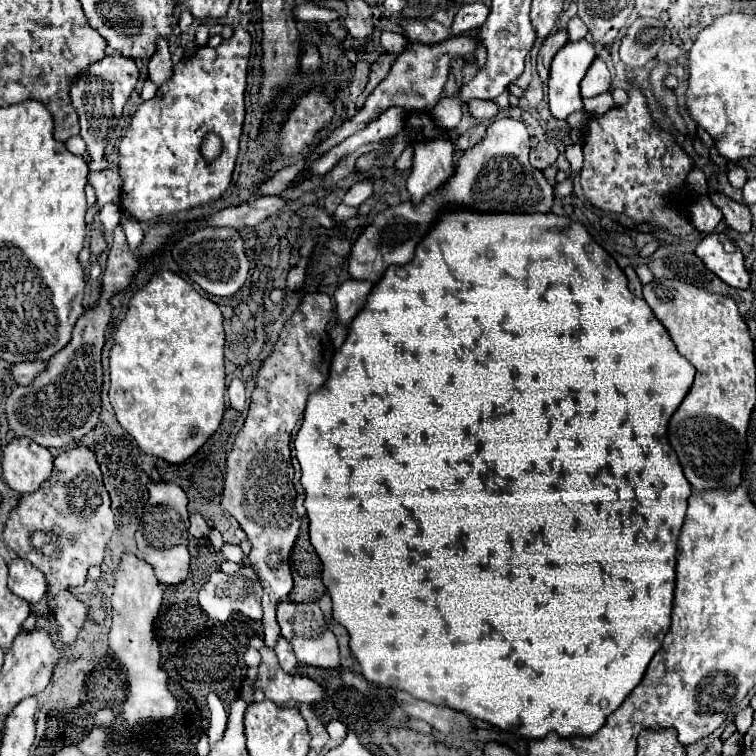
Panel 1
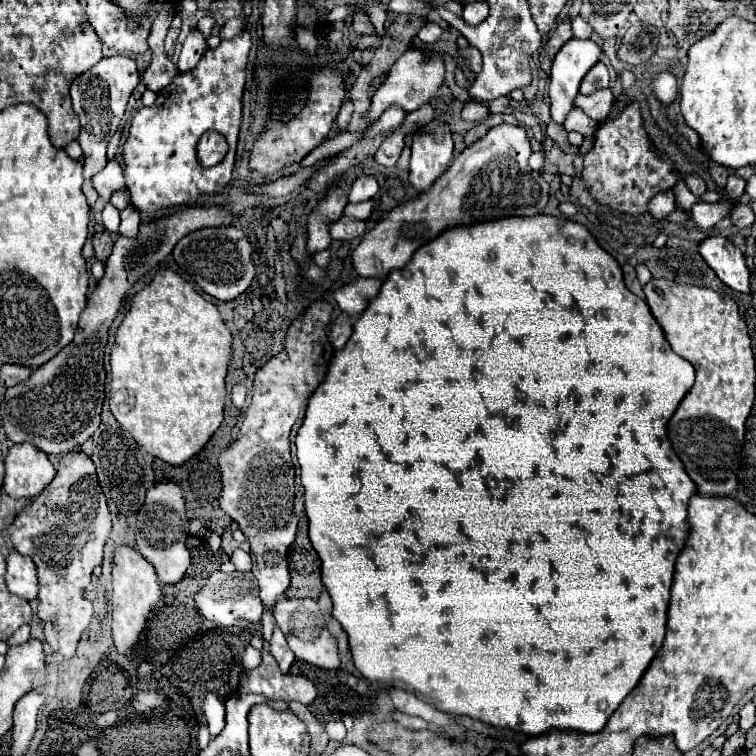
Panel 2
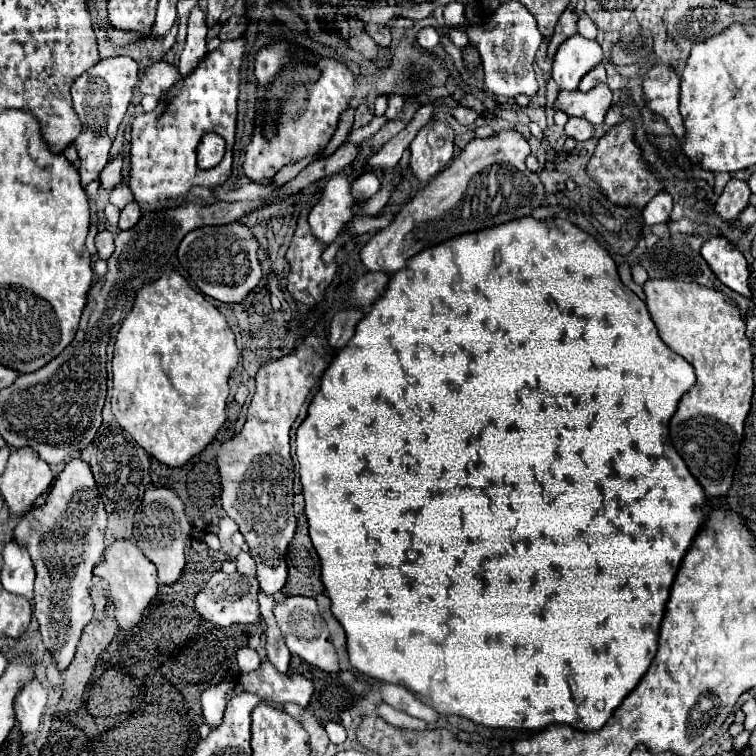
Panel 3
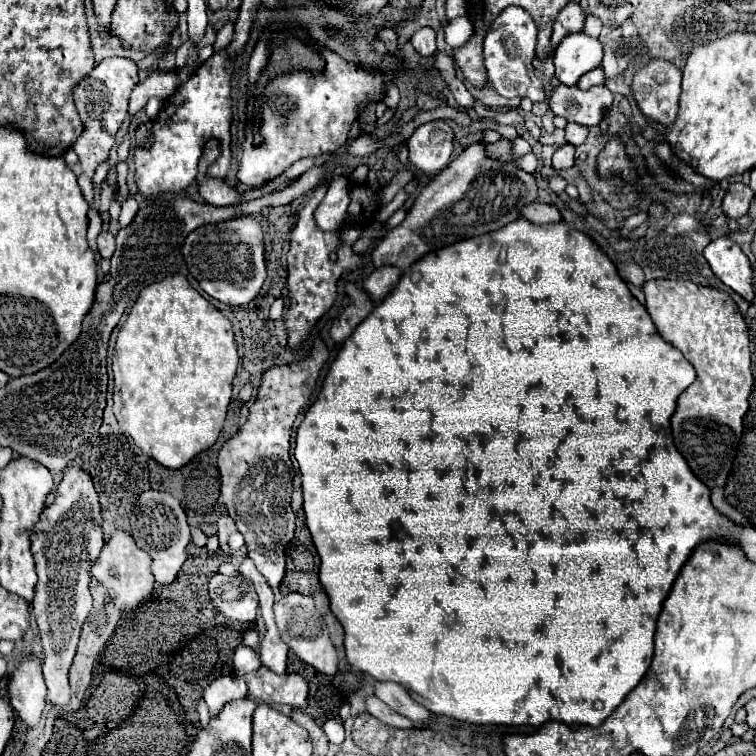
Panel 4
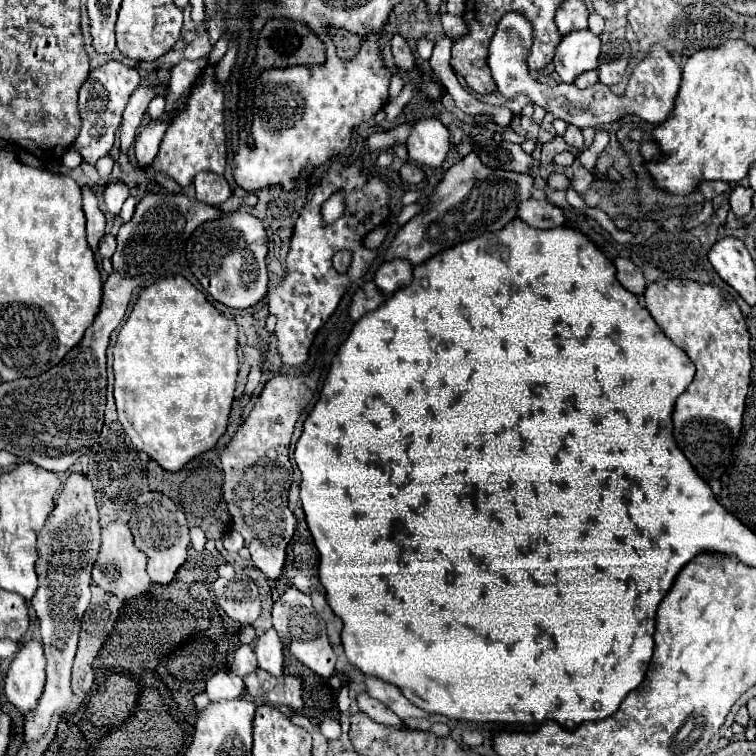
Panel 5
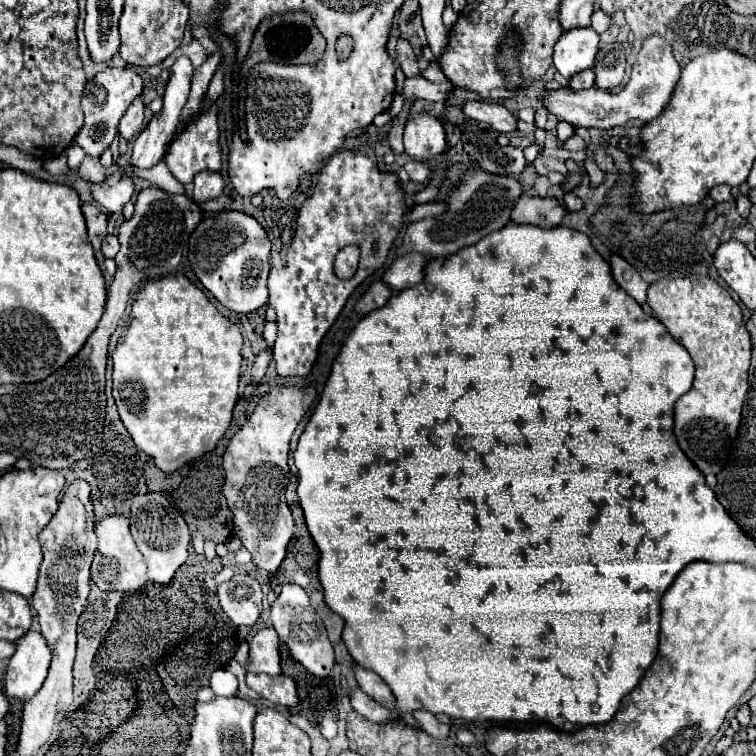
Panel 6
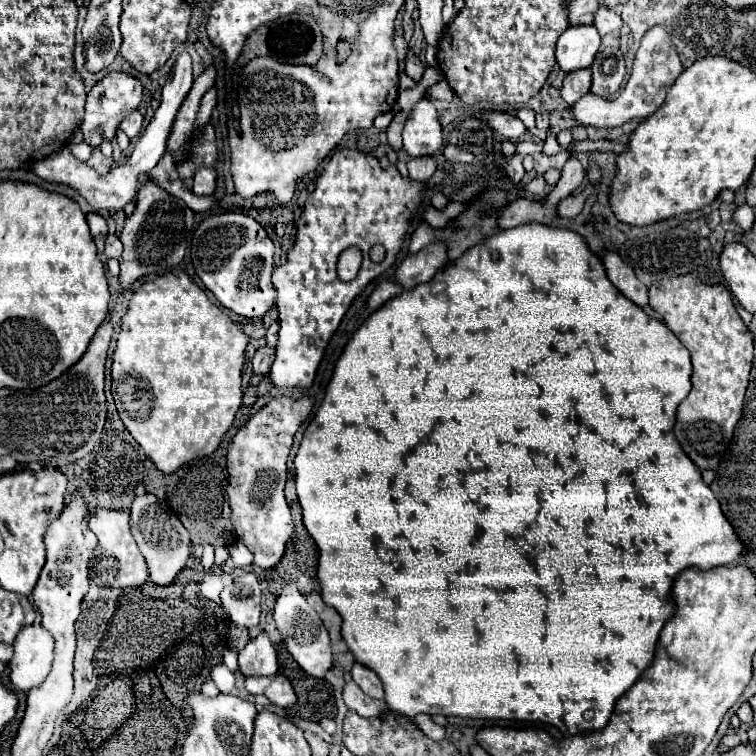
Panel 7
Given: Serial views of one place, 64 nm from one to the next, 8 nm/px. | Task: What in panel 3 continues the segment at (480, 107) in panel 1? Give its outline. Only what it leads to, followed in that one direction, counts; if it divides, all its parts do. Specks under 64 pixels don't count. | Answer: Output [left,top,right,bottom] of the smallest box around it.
[452,106,480,126]

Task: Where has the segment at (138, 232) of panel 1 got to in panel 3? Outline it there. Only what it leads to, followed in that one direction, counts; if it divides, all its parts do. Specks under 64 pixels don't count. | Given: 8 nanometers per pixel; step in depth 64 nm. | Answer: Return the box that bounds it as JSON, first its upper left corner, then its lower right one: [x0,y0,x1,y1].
[118,202,142,230]

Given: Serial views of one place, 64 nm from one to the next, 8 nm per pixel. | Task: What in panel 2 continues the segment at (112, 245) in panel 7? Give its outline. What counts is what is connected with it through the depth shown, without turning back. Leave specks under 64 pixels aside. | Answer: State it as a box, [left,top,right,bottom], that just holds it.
[92,232,112,260]

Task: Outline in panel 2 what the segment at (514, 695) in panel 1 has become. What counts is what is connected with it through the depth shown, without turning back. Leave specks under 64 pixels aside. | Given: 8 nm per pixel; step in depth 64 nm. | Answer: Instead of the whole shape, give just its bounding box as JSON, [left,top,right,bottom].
[294,214,696,736]

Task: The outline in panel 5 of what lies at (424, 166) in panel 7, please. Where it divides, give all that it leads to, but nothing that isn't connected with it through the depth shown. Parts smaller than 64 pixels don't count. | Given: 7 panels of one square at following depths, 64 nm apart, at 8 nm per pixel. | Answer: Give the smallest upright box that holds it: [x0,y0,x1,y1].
[400,162,424,184]

